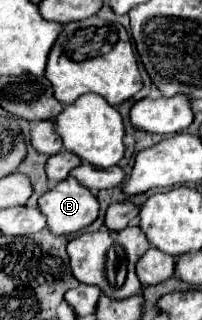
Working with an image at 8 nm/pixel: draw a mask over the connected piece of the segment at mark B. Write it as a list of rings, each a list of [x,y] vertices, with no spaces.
[[[69,176],[39,198],[39,210],[47,216],[47,226],[53,234],[71,234],[99,216],[99,200]]]

